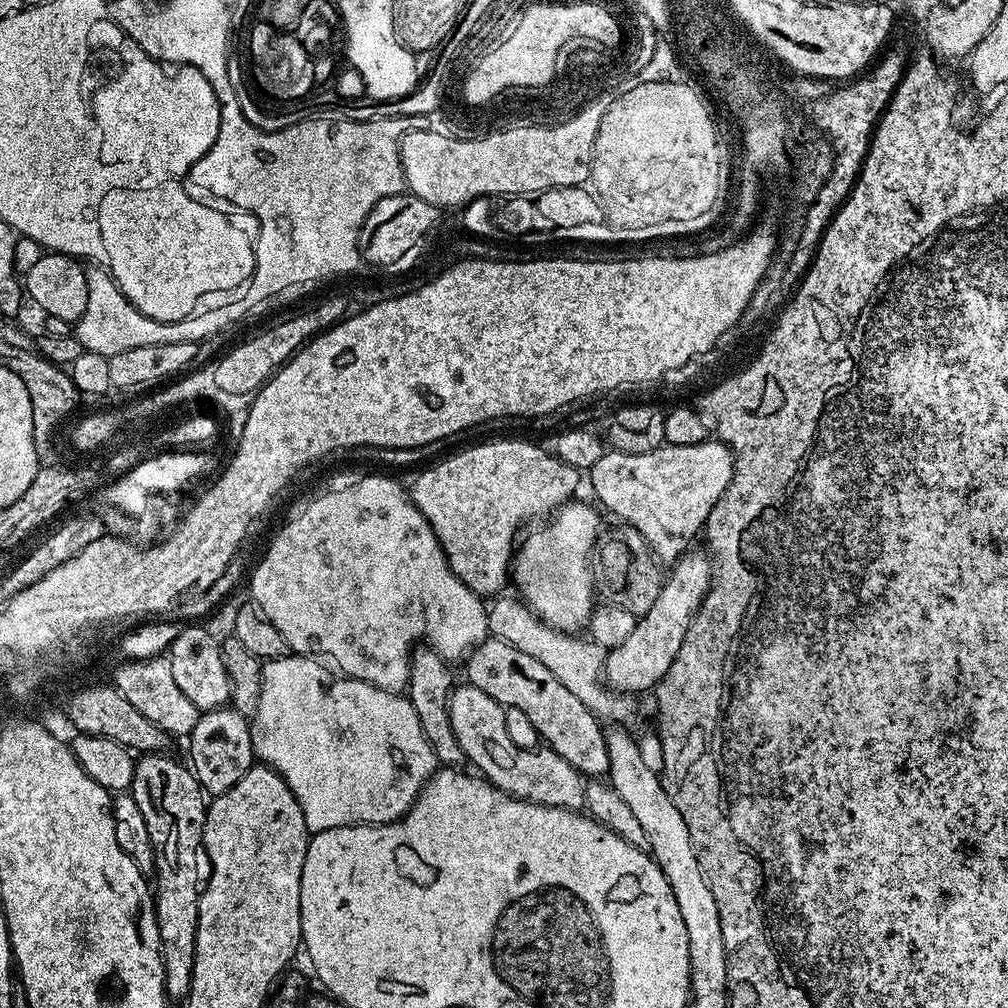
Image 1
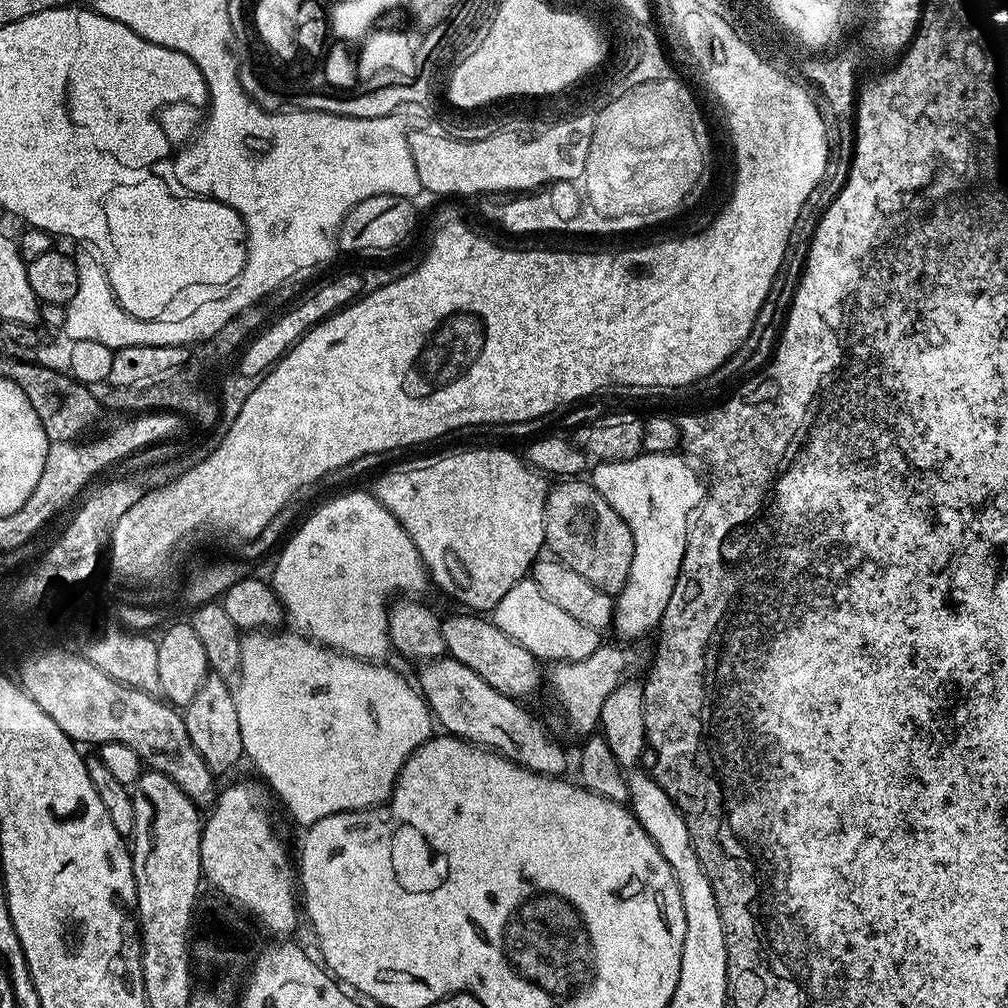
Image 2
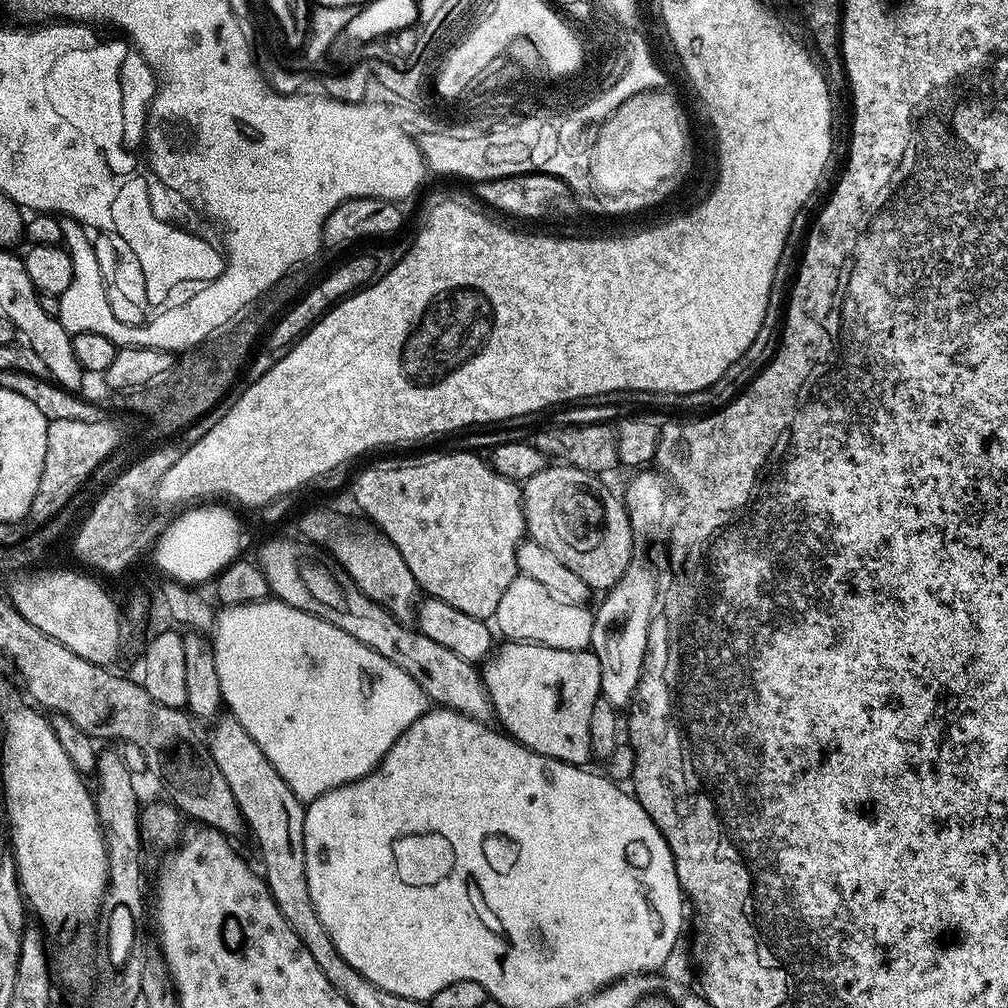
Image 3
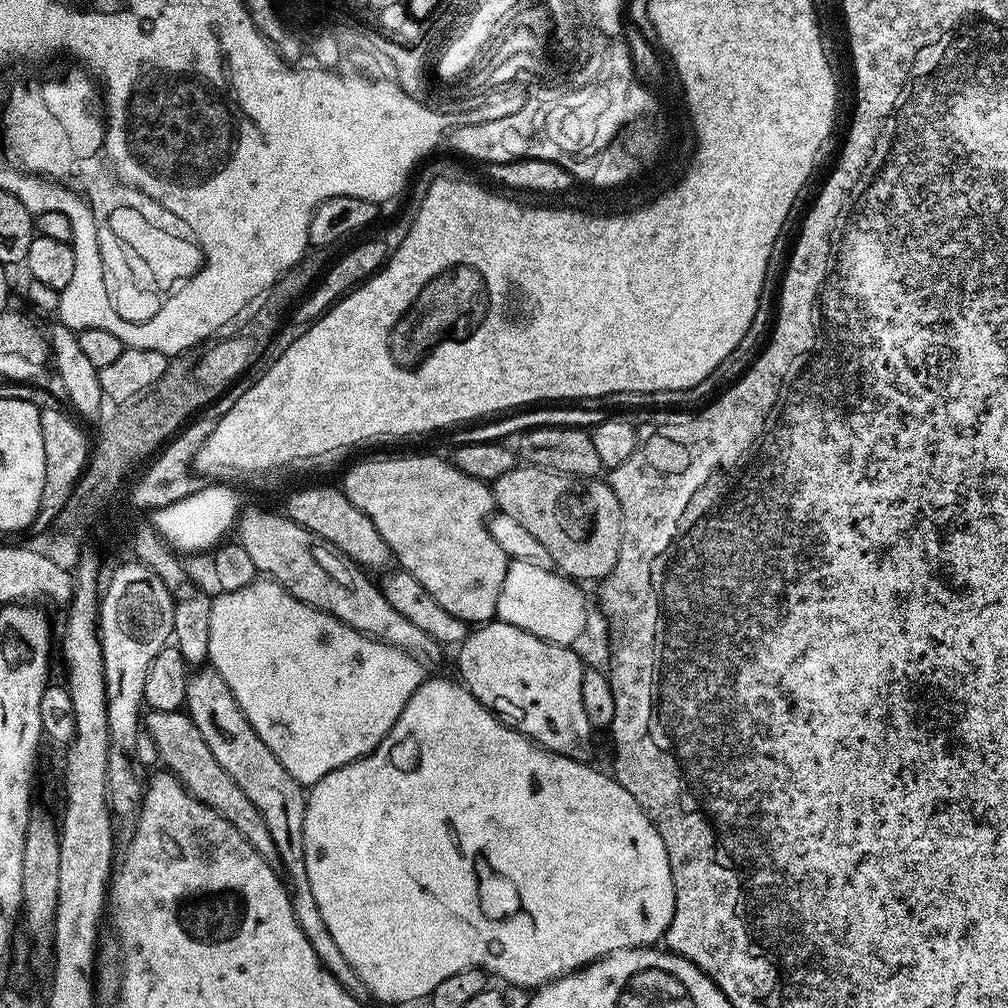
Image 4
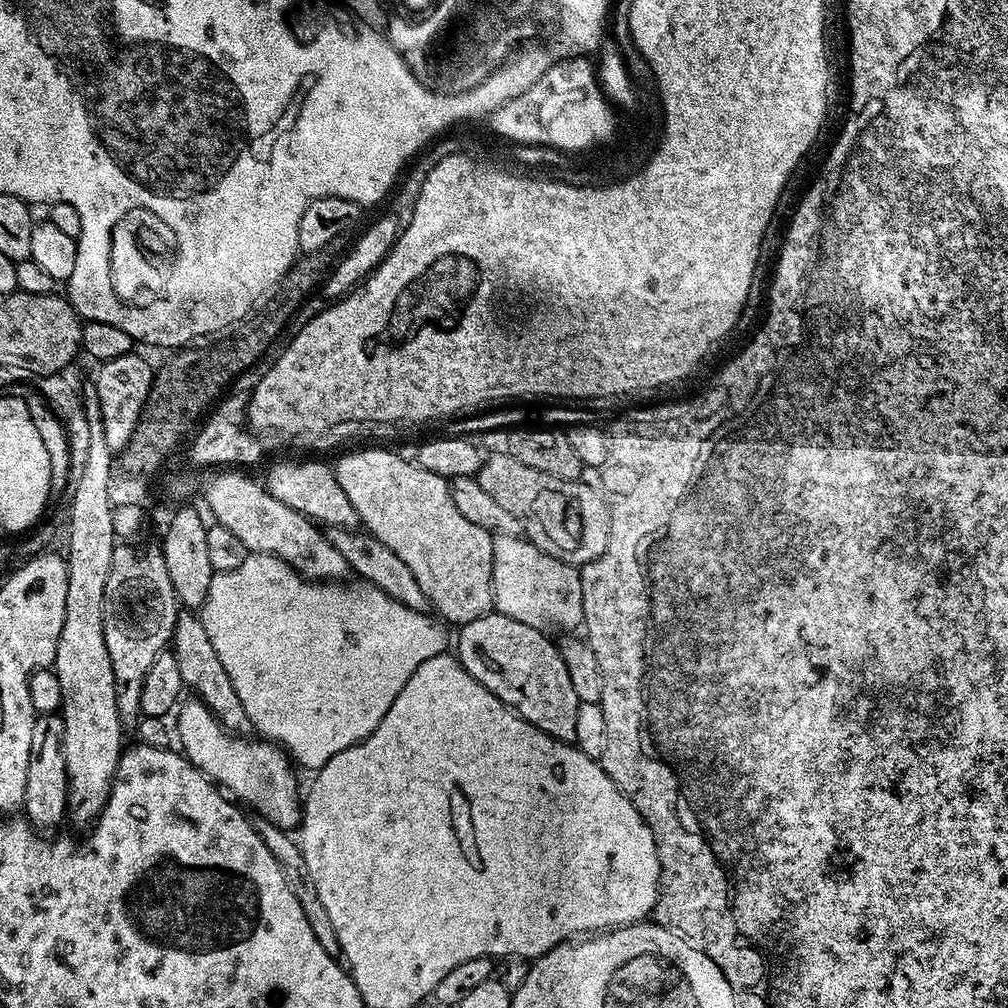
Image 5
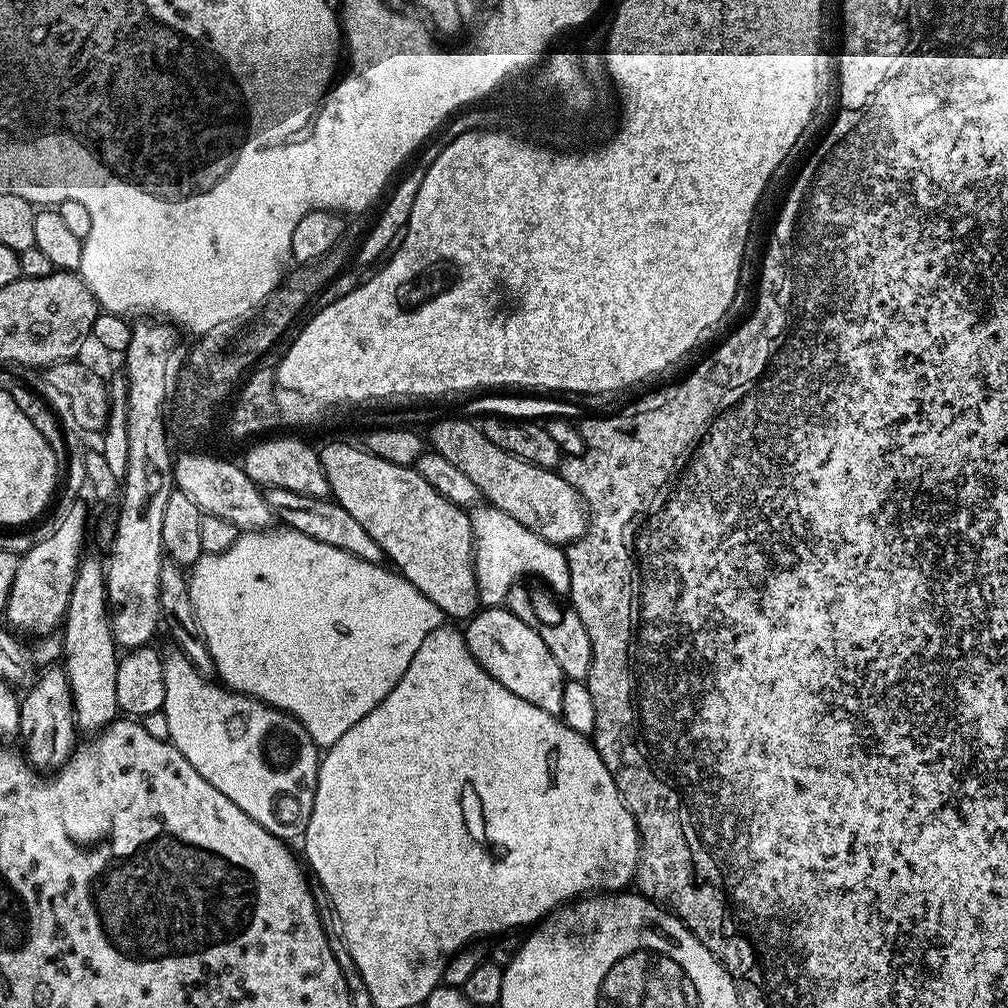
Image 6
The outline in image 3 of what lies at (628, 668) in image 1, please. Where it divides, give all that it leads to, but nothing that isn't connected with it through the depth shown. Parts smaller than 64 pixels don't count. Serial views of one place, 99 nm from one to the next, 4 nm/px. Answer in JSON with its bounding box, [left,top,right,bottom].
[482,640,601,765]

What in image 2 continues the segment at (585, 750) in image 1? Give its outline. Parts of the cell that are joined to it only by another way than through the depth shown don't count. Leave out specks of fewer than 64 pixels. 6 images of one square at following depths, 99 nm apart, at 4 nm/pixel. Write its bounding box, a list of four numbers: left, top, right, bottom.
[440,610,542,702]

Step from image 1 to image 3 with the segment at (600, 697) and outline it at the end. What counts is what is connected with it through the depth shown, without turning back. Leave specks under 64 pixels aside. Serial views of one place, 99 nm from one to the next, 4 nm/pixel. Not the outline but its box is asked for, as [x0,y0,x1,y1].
[494,575,592,650]

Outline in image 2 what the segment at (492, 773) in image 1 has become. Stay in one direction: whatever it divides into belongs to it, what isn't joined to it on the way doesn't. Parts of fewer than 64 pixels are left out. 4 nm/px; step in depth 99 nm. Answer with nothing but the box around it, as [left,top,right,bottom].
[418,658,568,777]

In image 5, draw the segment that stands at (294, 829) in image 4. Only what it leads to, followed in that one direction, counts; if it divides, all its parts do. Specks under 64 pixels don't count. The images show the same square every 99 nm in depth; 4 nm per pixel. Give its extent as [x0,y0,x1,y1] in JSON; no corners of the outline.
[170,610,250,734]

